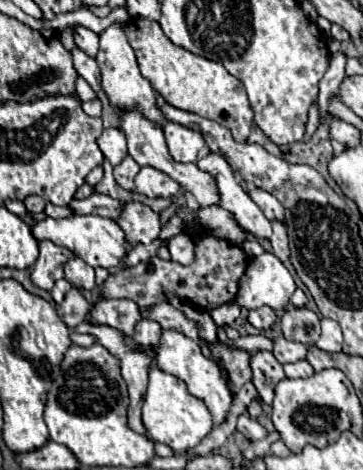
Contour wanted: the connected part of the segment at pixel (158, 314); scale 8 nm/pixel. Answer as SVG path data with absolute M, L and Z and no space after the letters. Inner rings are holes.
M159 303L159 305L151 305L147 309L141 309L143 315L151 321L157 321L163 329L181 329L181 333L185 333L187 337L193 337L195 341L203 343L197 337L197 327L193 325L193 321L189 321L183 313L179 313L177 309L173 309L169 303Z

